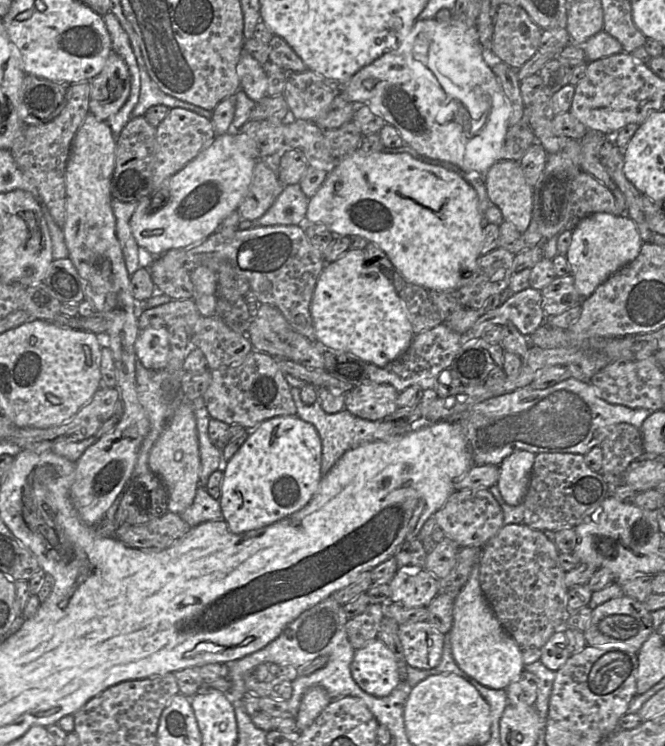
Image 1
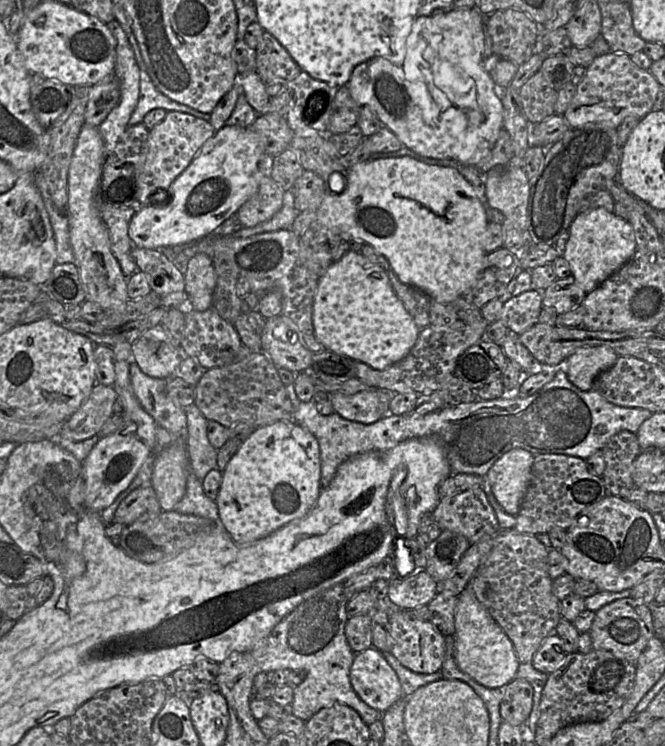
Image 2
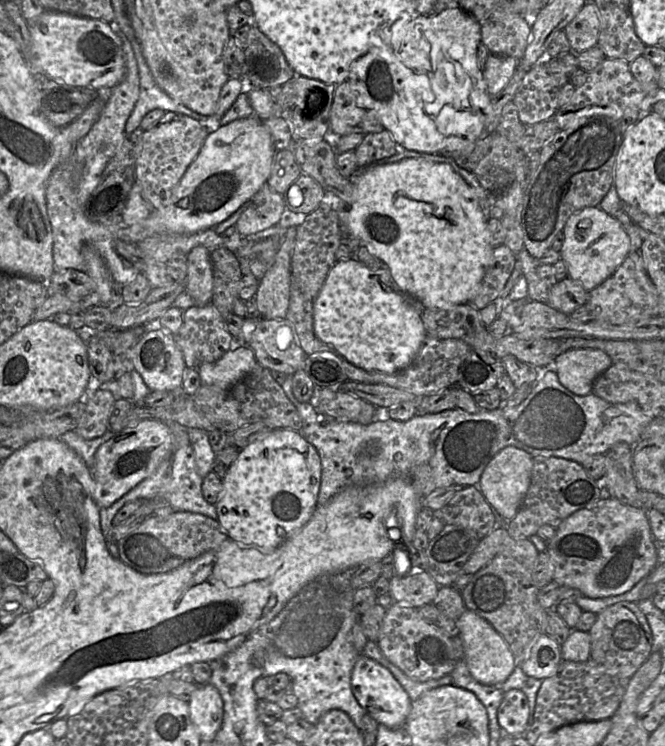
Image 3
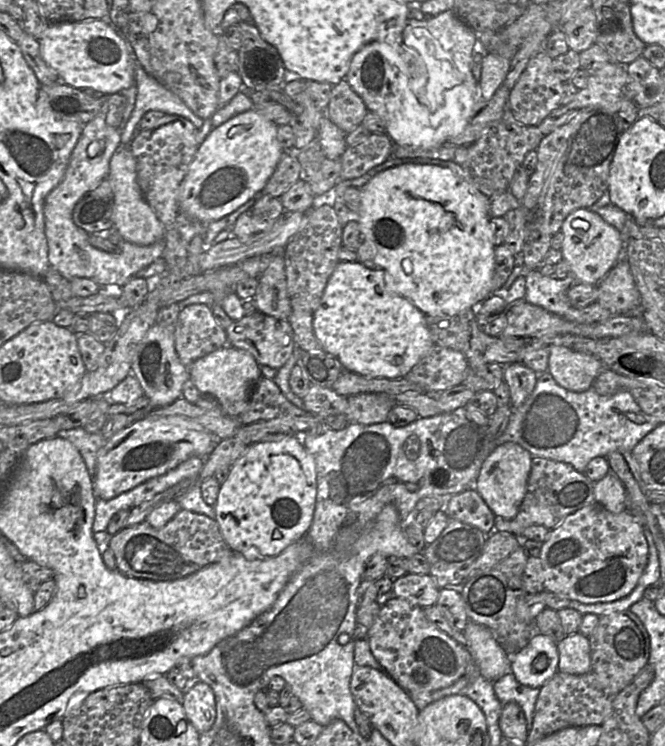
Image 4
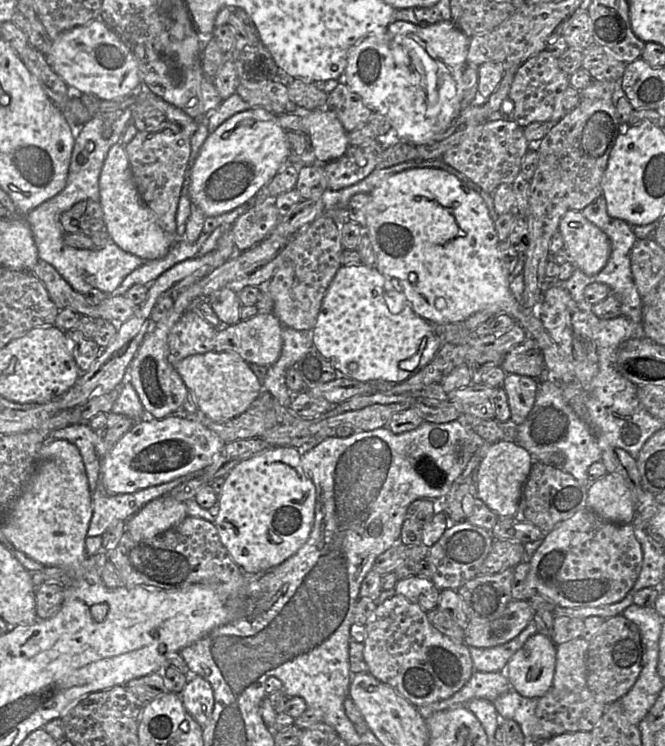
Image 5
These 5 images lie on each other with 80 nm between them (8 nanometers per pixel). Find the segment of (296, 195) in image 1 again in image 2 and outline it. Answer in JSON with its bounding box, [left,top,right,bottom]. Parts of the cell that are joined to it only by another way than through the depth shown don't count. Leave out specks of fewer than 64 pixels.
[230,189,300,238]

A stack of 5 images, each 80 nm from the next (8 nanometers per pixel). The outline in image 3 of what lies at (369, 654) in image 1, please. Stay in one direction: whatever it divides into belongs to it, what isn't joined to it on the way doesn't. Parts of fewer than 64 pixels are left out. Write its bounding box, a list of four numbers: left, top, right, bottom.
[351,654,412,729]

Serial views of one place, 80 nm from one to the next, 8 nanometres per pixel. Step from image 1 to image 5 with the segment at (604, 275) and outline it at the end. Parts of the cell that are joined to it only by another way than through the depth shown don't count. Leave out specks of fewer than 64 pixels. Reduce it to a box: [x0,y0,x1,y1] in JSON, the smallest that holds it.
[558,211,611,276]

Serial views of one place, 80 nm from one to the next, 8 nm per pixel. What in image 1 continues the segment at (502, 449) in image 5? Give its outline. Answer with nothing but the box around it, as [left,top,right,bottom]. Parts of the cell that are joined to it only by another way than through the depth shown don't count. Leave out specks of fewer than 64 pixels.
[499,450,535,506]

